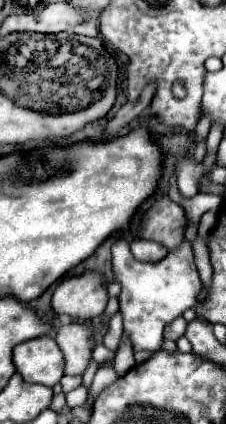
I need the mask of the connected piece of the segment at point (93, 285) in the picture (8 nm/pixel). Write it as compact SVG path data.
M96 270L62 280L52 296L54 312L72 320L90 320L100 316L108 304L108 292L104 296L102 280L104 276Z

